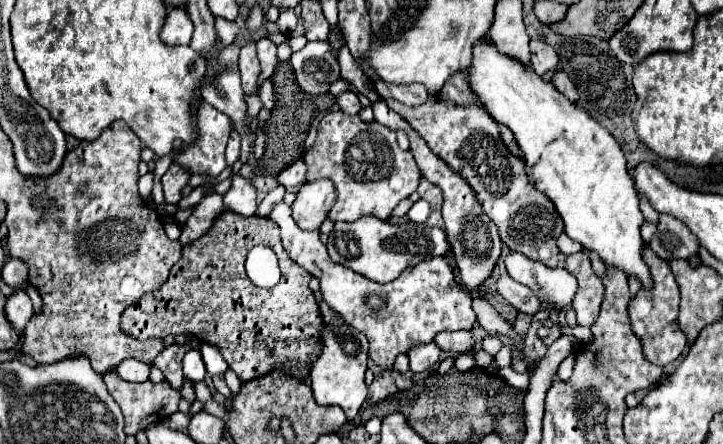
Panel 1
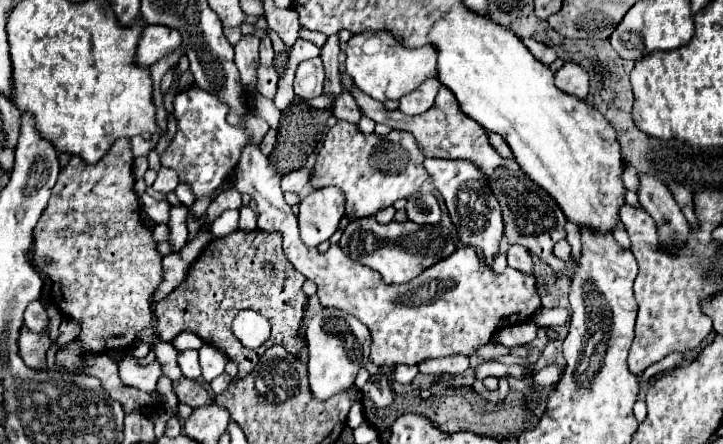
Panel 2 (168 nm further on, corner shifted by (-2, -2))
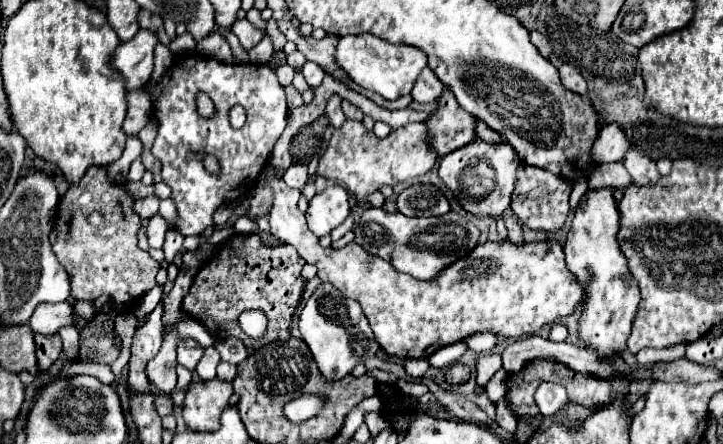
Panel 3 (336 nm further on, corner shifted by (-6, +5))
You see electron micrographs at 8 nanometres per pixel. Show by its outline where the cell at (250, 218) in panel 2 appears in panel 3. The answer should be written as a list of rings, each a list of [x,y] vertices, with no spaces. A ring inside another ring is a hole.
[[[242,215],[242,217],[236,221],[234,229],[236,229],[236,233],[250,235],[250,233],[256,233],[256,231],[258,231],[258,225],[256,225],[256,221],[254,221],[254,219],[250,219],[248,215]]]

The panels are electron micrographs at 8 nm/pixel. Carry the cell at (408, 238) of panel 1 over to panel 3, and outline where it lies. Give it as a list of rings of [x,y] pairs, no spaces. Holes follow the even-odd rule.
[[[368,207],[362,211],[360,221],[354,225],[356,243],[362,245],[368,253],[378,255],[392,263],[400,273],[408,273],[416,279],[428,281],[436,277],[438,271],[454,263],[458,257],[464,257],[478,243],[480,231],[468,223],[462,215],[450,211],[440,217],[406,217],[402,213],[386,213],[384,209]]]

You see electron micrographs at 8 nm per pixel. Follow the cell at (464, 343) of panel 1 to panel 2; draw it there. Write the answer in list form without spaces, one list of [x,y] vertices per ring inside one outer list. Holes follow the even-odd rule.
[[[486,344],[476,354],[482,356],[484,360],[496,360],[496,358],[502,358],[502,356],[510,354],[510,350],[504,348],[504,346],[498,346],[498,344]]]

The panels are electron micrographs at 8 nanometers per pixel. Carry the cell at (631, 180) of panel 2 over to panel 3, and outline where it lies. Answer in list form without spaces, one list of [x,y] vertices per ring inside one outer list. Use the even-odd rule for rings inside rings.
[[[604,125],[592,147],[592,161],[598,165],[622,161],[624,153],[628,153],[630,147],[632,147],[630,141],[618,129],[618,125]]]

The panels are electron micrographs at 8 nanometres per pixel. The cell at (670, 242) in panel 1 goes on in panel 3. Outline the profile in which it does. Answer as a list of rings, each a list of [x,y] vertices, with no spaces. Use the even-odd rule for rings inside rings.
[[[630,149],[630,151],[626,153],[626,157],[624,157],[622,163],[624,163],[626,171],[630,173],[632,181],[638,183],[638,185],[656,183],[656,181],[660,179],[660,173],[658,173],[658,169],[656,169],[656,163],[654,163],[650,157],[636,153],[634,149]]]

